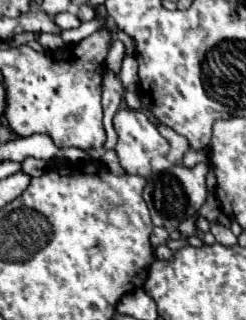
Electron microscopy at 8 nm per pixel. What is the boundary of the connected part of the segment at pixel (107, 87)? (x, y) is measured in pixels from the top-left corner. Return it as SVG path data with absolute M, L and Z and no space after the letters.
M107 70L103 76L103 128L107 134L107 142L105 144L117 144L117 132L113 128L113 116L119 110L119 104L123 100L123 86L119 82L119 78Z

